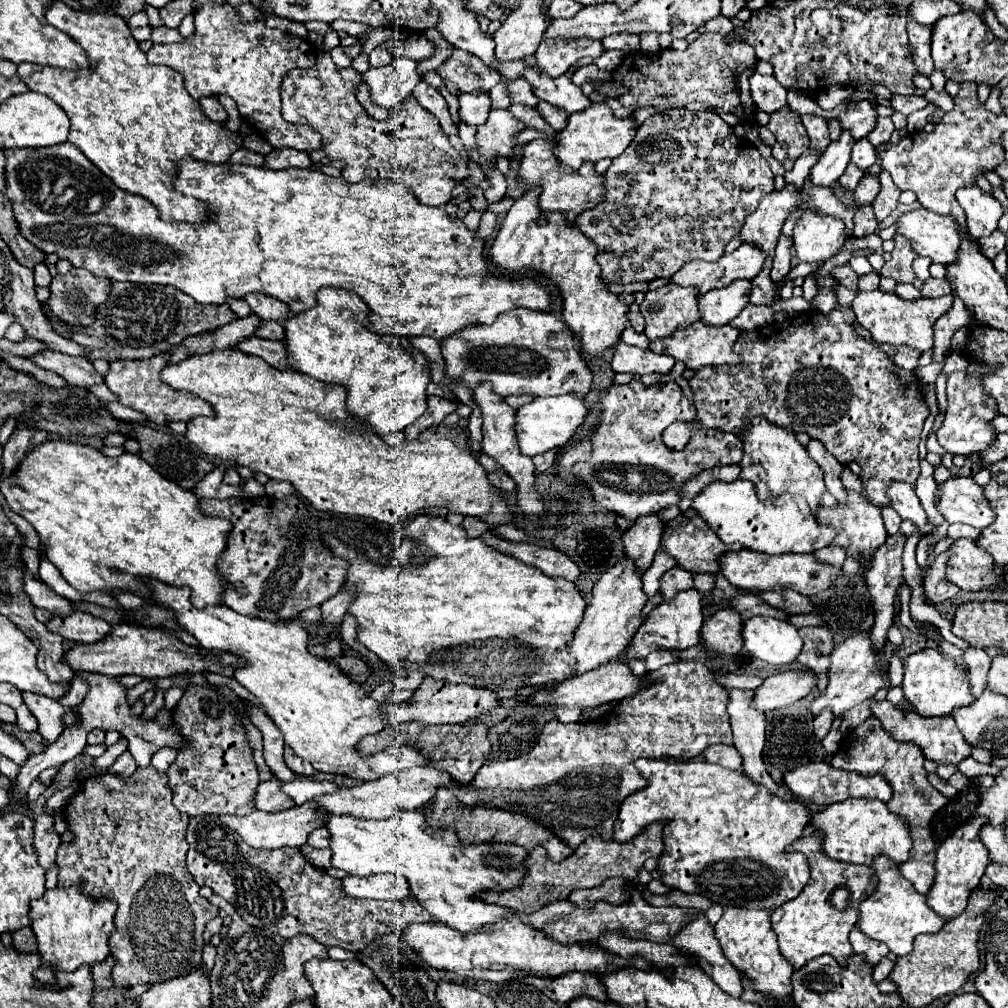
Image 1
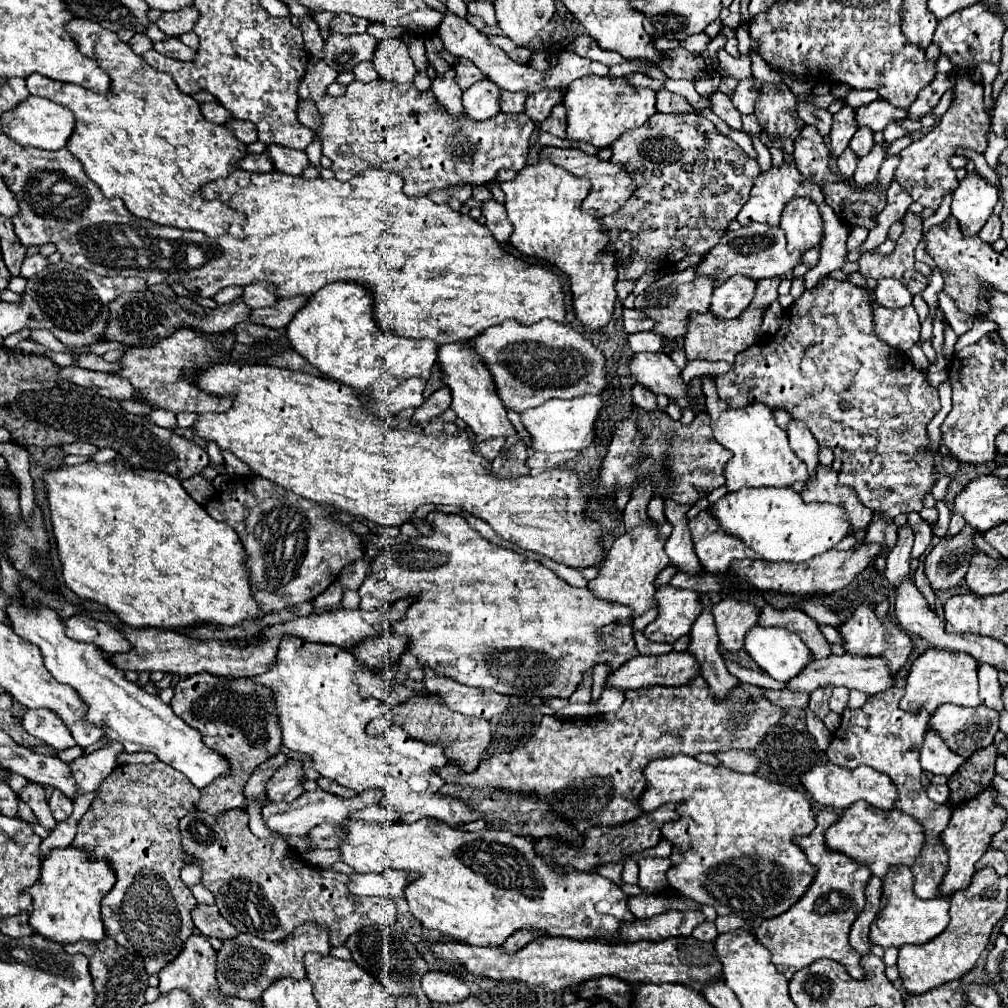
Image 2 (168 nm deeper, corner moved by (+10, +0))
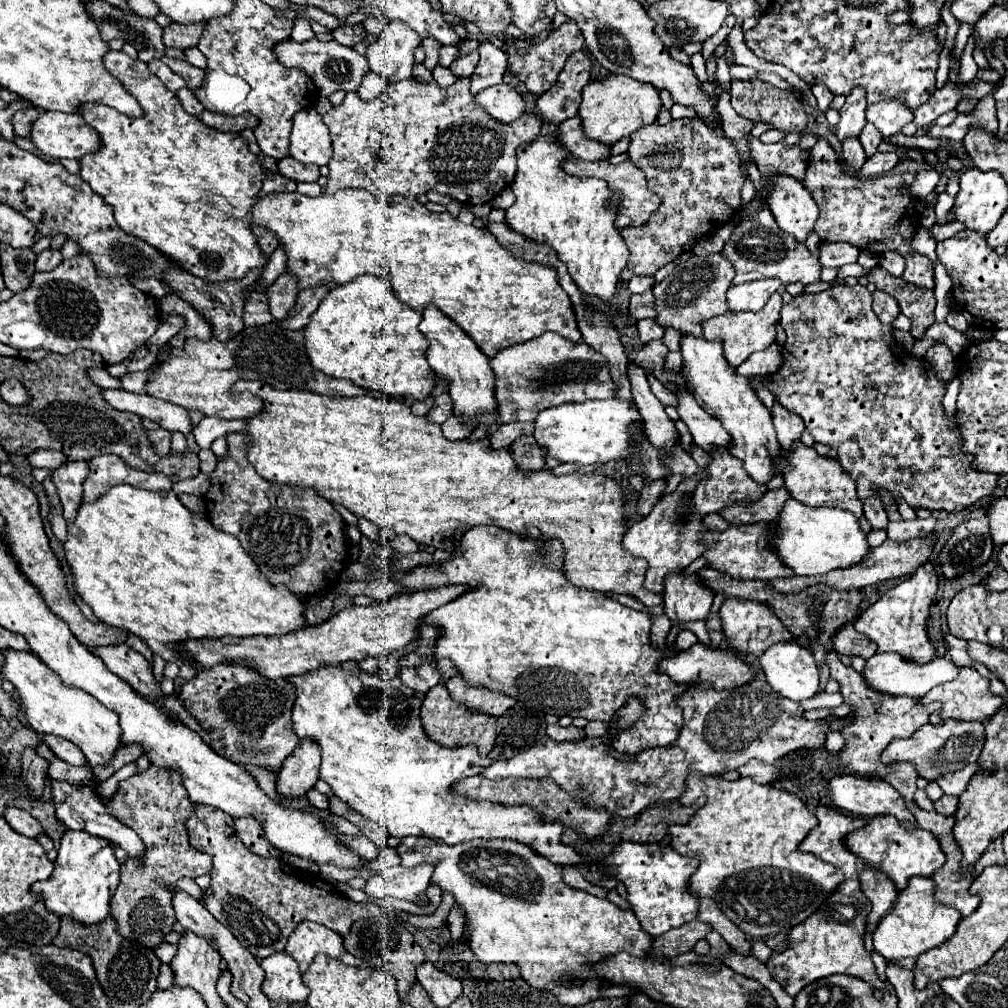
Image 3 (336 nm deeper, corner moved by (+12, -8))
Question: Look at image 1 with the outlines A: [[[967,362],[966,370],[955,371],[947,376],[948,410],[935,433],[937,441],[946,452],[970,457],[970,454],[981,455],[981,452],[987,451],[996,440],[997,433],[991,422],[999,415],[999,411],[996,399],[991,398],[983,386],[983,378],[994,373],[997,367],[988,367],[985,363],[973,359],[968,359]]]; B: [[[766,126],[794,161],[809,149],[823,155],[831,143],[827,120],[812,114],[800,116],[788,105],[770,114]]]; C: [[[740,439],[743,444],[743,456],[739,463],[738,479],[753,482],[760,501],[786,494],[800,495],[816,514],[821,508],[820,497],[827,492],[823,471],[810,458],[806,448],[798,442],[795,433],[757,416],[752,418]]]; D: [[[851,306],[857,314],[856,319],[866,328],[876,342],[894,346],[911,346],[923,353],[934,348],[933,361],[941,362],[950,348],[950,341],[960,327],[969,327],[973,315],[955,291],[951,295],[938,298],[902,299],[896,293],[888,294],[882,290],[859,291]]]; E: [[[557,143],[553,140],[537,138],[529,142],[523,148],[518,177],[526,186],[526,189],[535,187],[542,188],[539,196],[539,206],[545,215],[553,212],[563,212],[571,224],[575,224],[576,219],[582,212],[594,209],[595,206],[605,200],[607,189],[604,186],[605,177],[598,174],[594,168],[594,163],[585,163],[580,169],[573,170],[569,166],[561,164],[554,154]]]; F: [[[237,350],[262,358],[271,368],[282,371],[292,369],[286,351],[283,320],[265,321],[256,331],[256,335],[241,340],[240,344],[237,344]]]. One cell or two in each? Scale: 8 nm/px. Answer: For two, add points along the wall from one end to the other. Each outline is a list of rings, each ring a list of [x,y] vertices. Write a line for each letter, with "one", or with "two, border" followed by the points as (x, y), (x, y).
A: one
B: two, border (801, 116), (801, 124), (805, 129), (809, 148)
C: one
D: two, border (951, 295), (950, 306), (933, 323), (933, 347)
E: one
F: two, border (256, 335), (270, 339), (284, 341)

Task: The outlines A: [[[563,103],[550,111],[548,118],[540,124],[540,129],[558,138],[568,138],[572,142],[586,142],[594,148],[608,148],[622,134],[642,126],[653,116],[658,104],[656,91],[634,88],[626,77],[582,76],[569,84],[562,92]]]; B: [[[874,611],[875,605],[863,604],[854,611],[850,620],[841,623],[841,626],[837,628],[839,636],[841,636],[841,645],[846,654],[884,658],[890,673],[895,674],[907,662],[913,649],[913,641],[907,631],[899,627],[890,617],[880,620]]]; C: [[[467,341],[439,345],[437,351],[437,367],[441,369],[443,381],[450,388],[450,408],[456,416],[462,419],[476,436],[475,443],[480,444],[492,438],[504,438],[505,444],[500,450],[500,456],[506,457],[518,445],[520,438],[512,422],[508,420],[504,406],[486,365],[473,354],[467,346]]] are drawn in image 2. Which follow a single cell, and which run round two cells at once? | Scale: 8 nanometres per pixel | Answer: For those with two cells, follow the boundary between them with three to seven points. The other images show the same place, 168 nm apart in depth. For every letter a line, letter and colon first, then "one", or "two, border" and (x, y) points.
A: two, border (563, 103), (566, 121), (565, 135), (567, 137)
B: one
C: one

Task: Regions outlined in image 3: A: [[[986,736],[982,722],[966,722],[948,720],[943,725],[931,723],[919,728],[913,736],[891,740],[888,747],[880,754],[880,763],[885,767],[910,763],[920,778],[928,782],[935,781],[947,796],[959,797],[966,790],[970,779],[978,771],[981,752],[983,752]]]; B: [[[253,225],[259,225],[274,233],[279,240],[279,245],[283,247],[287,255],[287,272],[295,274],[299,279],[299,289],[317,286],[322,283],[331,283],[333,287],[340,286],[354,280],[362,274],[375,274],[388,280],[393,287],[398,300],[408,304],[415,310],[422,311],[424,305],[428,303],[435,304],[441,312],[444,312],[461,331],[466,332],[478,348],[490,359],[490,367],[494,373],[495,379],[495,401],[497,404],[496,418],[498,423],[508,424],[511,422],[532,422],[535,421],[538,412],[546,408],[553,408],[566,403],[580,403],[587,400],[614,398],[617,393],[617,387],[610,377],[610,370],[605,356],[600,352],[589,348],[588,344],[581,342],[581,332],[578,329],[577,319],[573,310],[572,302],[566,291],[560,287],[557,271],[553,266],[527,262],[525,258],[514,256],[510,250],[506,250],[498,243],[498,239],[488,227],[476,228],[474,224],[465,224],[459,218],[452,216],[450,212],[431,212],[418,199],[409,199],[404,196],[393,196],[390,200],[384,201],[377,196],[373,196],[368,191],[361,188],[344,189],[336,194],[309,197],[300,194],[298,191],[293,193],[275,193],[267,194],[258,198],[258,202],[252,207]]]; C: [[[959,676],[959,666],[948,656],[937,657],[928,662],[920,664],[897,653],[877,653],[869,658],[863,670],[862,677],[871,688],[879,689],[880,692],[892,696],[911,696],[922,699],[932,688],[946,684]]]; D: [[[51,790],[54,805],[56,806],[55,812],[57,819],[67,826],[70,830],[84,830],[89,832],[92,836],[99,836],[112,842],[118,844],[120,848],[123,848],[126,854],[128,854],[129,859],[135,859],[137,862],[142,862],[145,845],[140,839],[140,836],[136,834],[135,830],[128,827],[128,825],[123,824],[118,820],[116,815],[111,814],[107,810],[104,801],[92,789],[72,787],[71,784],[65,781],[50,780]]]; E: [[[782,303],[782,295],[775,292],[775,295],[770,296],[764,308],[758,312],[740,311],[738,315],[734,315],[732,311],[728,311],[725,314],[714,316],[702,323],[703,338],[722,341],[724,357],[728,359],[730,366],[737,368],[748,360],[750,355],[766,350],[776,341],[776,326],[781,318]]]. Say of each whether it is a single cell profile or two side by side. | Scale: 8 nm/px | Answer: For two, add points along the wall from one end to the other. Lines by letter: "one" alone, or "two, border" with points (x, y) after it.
A: two, border (976, 763), (974, 762), (961, 769), (948, 772), (934, 780)
B: two, border (580, 342), (572, 342), (556, 332), (546, 331), (526, 342), (504, 347), (490, 359)
C: one
D: one
E: one

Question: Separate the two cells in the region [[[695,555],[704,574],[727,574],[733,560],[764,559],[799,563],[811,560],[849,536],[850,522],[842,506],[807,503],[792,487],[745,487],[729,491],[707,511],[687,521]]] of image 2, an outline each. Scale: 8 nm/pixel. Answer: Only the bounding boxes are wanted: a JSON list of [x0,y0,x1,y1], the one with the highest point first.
[[707,487,850,562],[687,511,761,575]]

